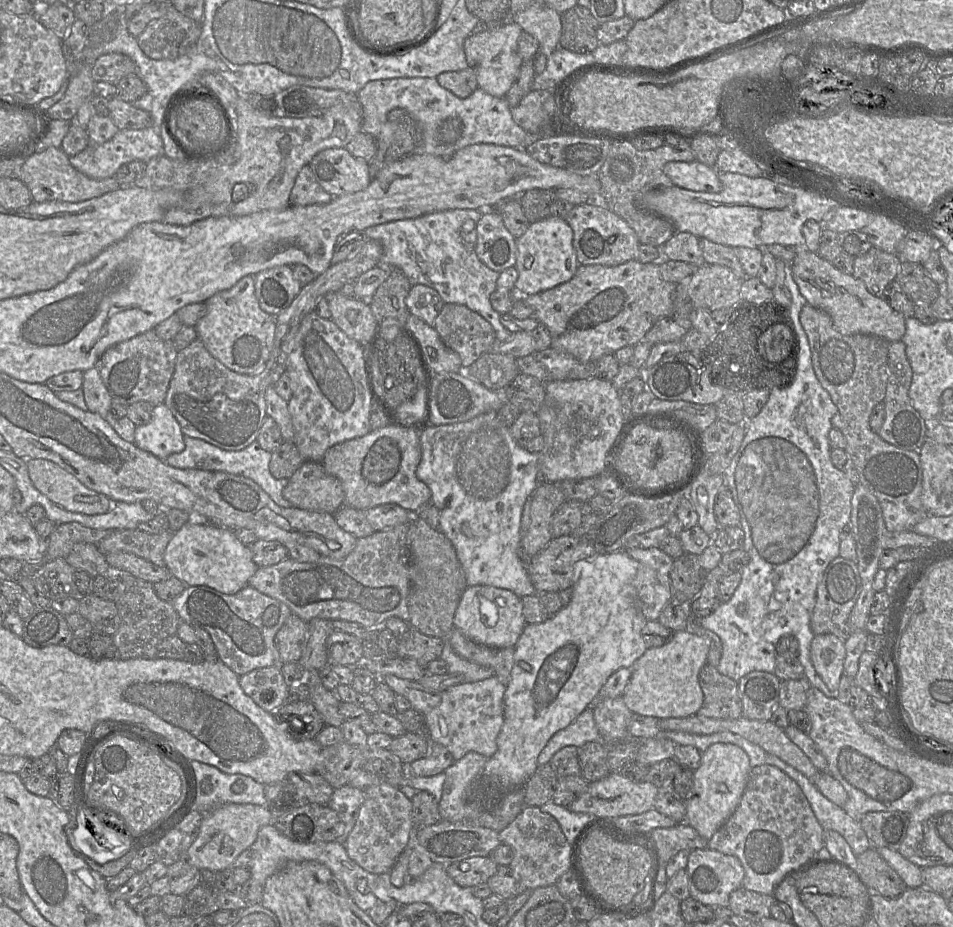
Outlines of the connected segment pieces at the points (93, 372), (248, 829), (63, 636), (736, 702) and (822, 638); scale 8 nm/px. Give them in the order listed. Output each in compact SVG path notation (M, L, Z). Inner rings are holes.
M97 365L84 371L83 376L82 389L88 410L110 420L108 413L112 400L101 379Z
M225 804L204 814L199 835L188 850L188 862L213 872L231 868L236 858L255 842L259 830L272 823L269 806L253 804Z
M51 606L36 607L33 613L24 619L22 638L34 648L69 646L73 633L65 617Z
M707 663L699 672L699 684L704 699L696 716L716 719L742 717L742 698L737 681Z
M833 634L814 635L810 645L812 664L831 691L836 691L843 674L844 641Z

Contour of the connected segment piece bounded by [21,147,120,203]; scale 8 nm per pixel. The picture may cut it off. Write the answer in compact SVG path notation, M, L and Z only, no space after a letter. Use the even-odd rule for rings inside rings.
M61 147L38 150L26 158L22 166L21 180L28 187L33 201L37 203L51 201L82 202L112 192L120 187L114 176L97 180L76 170L71 165L69 156Z

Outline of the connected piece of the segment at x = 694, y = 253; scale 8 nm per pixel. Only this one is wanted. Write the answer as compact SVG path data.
M678 232L661 247L663 259L683 261L697 268L706 264L699 238L689 232Z

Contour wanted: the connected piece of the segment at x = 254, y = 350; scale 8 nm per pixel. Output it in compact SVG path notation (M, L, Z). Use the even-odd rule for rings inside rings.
M255 275L243 277L236 285L216 293L205 301L206 315L197 323L196 332L207 351L228 369L243 375L261 371L271 354L276 334L276 316L261 309L255 295Z

